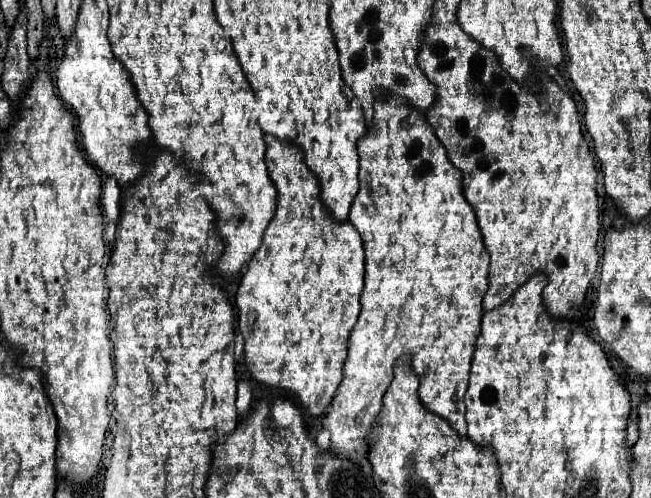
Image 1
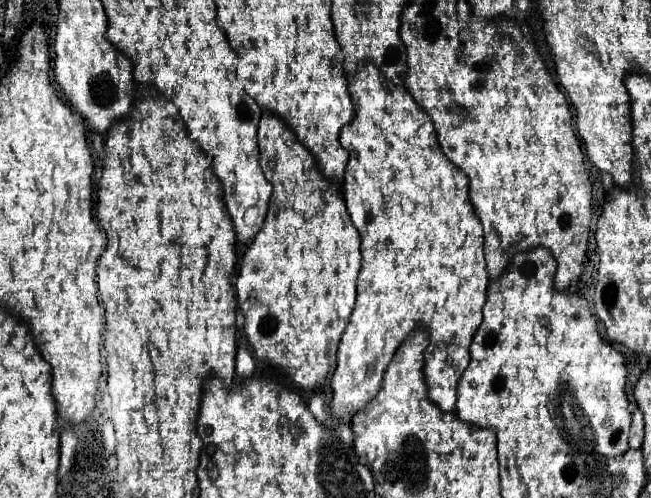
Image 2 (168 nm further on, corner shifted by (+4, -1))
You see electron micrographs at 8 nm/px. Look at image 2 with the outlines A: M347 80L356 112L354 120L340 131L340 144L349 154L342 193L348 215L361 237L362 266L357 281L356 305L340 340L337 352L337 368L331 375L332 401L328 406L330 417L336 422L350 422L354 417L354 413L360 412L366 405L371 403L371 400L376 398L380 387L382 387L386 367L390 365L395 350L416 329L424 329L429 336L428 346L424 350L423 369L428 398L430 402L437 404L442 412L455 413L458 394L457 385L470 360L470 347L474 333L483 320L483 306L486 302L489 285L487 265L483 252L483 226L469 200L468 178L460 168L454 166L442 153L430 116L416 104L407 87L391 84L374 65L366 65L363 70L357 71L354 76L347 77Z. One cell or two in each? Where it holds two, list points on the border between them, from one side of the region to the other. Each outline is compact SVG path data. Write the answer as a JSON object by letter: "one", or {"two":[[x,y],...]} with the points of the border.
{"A":"one"}

